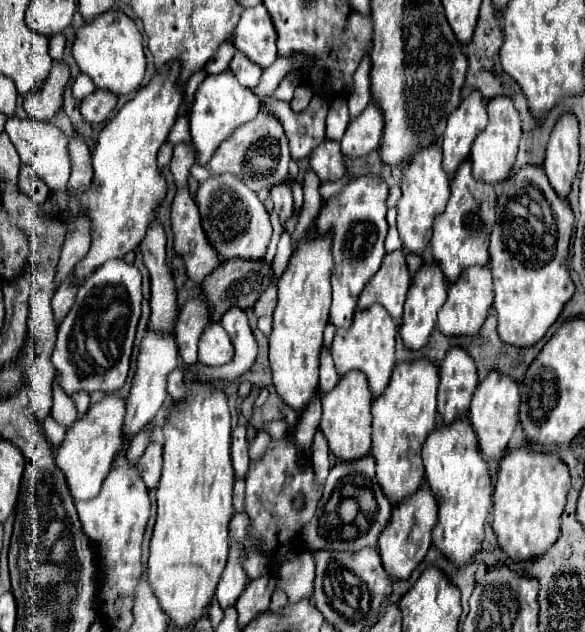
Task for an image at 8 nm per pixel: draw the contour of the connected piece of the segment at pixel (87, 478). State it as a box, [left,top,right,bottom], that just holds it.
[55,395,125,501]

